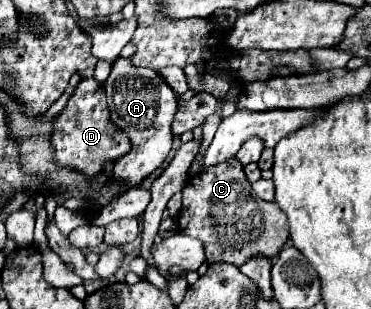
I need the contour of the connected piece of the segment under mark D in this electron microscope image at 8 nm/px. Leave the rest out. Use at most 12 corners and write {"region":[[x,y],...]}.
{"region":[[81,79],[53,123],[57,161],[87,177],[129,151],[103,85]]}

